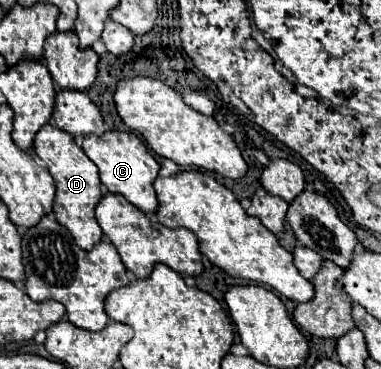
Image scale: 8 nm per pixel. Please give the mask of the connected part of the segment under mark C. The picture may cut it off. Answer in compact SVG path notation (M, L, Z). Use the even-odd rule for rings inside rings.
M106 131L102 135L86 135L82 143L84 153L94 161L100 171L100 181L106 185L110 193L122 193L132 205L136 205L144 213L154 213L158 207L154 193L154 179L158 177L158 161L148 153L142 139L134 133L126 131Z

